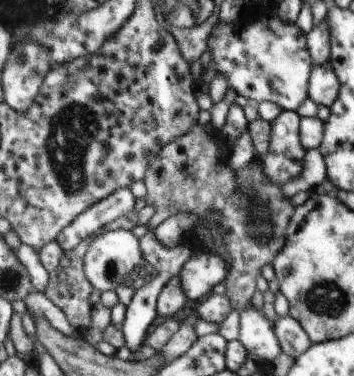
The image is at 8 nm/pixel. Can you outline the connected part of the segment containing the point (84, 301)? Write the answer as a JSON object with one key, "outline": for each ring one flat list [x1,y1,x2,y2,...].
{"outline":[[131,211,125,216,115,219,113,222,107,223,102,226,96,233,93,233,91,237,84,238,73,250,64,251,61,257,59,266,48,272,47,286,45,287,44,294,55,304,63,310,69,324,76,328,78,332,85,331,91,324,92,305,89,303,89,295,93,292,92,284,87,280,84,273,84,256,89,248,89,245,100,235,107,231,114,231,117,229,123,229,131,231,133,227,137,226,137,212]]}

